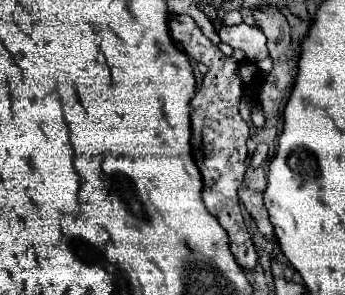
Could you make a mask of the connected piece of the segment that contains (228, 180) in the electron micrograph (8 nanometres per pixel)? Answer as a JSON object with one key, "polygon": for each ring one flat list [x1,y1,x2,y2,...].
{"polygon":[[170,16,170,34,176,46,186,52,190,58,202,62,208,66,208,72,204,76,204,82,196,96,192,98,192,152,196,166,200,168,202,180,204,180,204,192,202,200,212,216,220,222,220,226,228,232,230,238,230,250,238,262,240,268,254,272,258,264,256,248,250,240,248,228,242,218,240,202,238,202,238,188,246,174,246,160,248,160,248,148,246,140,250,138,250,124,240,116,240,98,242,98,242,80,238,78,238,62,234,58,228,58,220,52,218,46,214,46,200,30,200,26,190,16]]}

